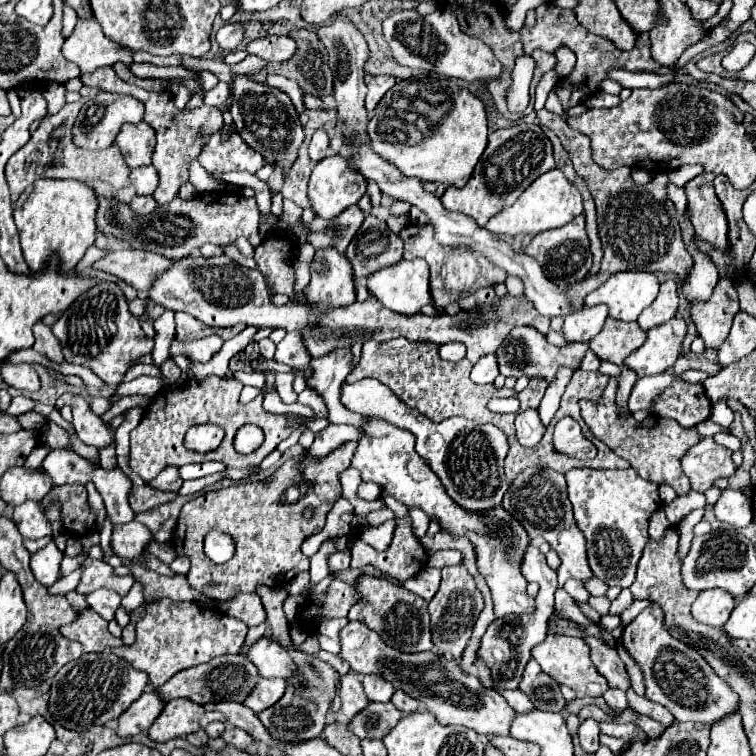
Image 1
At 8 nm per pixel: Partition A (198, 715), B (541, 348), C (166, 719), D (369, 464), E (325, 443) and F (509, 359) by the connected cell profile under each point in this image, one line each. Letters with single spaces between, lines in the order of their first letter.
A C
B F
D
E

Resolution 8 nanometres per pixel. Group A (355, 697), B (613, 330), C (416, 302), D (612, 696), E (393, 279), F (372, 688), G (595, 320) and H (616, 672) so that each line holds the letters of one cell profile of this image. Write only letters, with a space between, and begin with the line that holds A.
A
B
C E
D
F
G
H

